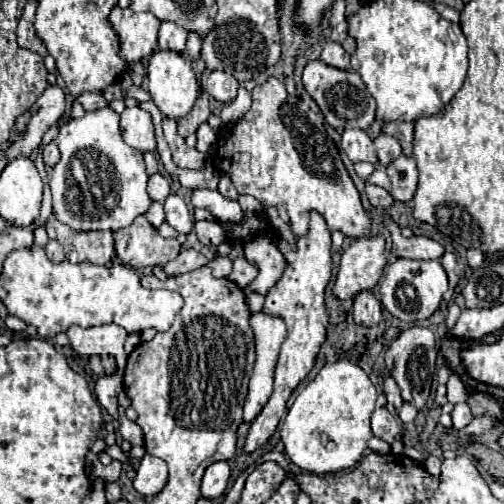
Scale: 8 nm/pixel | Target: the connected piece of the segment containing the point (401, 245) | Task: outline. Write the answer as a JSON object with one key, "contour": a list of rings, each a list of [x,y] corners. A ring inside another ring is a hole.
{"contour":[[[389,217],[385,219],[385,225],[393,237],[393,247],[391,247],[391,253],[395,257],[405,257],[405,259],[423,259],[423,261],[429,261],[429,259],[439,259],[443,255],[443,247],[429,239],[429,237],[411,237],[411,239],[405,239],[401,233],[399,233],[399,227],[397,223]]]}

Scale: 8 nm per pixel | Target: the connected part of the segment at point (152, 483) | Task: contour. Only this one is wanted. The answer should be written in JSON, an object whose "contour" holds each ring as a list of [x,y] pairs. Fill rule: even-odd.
{"contour":[[[145,455],[133,479],[135,491],[147,497],[153,497],[165,487],[165,483],[167,483],[167,463],[163,459]]]}

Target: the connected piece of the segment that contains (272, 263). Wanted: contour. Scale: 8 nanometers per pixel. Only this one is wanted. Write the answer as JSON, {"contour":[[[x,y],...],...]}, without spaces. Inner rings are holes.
{"contour":[[[271,235],[257,237],[257,239],[249,241],[249,243],[245,243],[243,249],[245,249],[245,259],[249,263],[257,263],[257,269],[259,269],[257,279],[253,283],[249,283],[243,291],[247,295],[249,293],[267,295],[267,291],[277,283],[277,279],[281,277],[281,273],[285,269],[285,257],[273,245]]]}

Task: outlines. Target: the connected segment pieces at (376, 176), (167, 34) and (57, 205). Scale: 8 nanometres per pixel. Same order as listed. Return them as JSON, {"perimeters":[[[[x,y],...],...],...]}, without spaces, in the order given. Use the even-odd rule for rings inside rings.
{"perimeters":[[[[383,167],[375,169],[375,171],[373,171],[373,175],[371,175],[367,181],[369,181],[369,183],[373,183],[373,185],[379,185],[379,187],[383,187],[383,189],[387,189],[387,191],[389,191],[389,187],[391,187],[389,175],[385,173],[385,169],[383,169]]],[[[163,21],[161,29],[159,29],[159,49],[161,51],[177,51],[183,53],[185,51],[185,41],[187,41],[187,31],[181,29],[175,23]]],[[[109,107],[89,111],[81,119],[69,119],[65,125],[59,127],[59,135],[55,143],[61,151],[61,161],[53,167],[49,183],[53,193],[53,213],[65,225],[75,231],[89,231],[89,229],[109,229],[117,231],[135,221],[137,215],[145,215],[151,205],[151,199],[145,191],[147,187],[147,171],[143,163],[143,153],[125,145],[119,129],[119,115]]]]}

